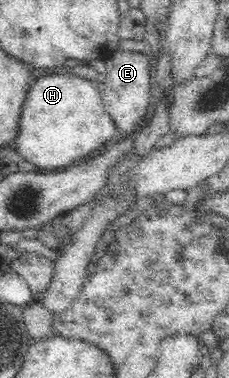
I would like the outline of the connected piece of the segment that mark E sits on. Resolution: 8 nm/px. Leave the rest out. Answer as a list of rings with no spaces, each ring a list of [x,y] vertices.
[[[122,49],[114,51],[105,60],[107,71],[102,77],[105,110],[113,118],[120,135],[135,132],[146,115],[146,107],[150,101],[150,73],[149,57],[143,52],[127,52]]]

